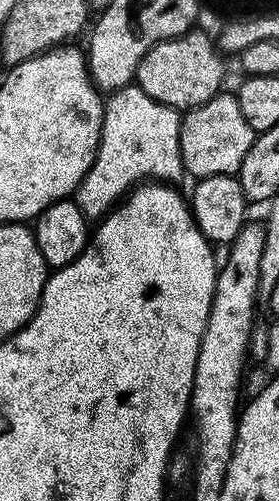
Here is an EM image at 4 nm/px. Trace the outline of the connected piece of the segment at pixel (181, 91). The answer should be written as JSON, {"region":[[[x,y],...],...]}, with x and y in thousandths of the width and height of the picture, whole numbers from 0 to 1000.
{"region":[[[695,56],[659,74],[602,78],[541,94],[498,128],[484,168],[513,176],[541,200],[570,200],[570,208],[599,208],[616,220],[674,224],[796,186],[806,132],[792,116],[799,108],[774,82],[746,76],[717,56]]]}

